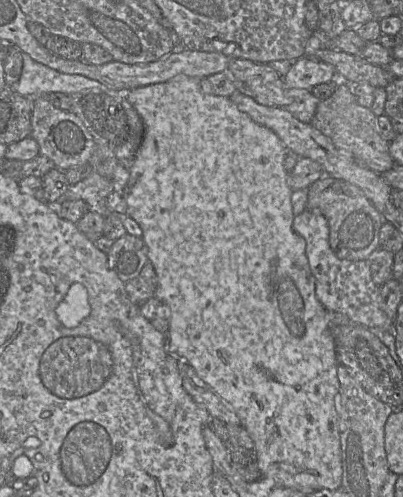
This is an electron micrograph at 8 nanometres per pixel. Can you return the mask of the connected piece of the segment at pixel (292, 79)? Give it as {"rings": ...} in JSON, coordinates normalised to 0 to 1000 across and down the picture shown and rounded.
{"rings":[[[754,111],[725,125],[702,161],[712,179],[772,181],[789,169],[836,161],[836,149],[824,131]]]}

